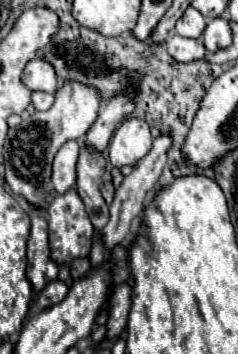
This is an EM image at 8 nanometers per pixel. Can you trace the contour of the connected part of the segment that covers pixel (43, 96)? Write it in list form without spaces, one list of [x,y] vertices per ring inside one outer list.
[[[46,92],[32,94],[32,104],[36,110],[50,110],[52,102],[54,102],[54,94],[46,94]]]

